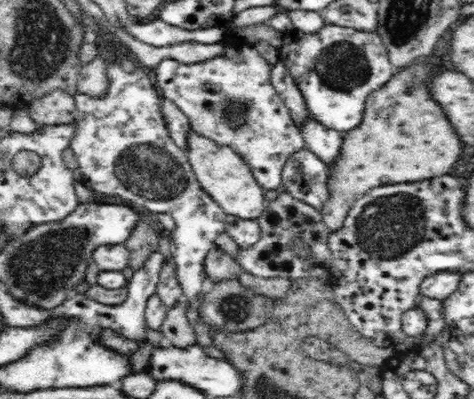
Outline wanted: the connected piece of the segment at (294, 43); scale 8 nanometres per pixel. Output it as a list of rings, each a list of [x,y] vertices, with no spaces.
[[[328,25],[311,35],[294,30],[284,35],[278,48],[281,61],[299,88],[306,109],[317,122],[345,133],[361,123],[367,97],[395,74],[385,44],[375,29]]]

